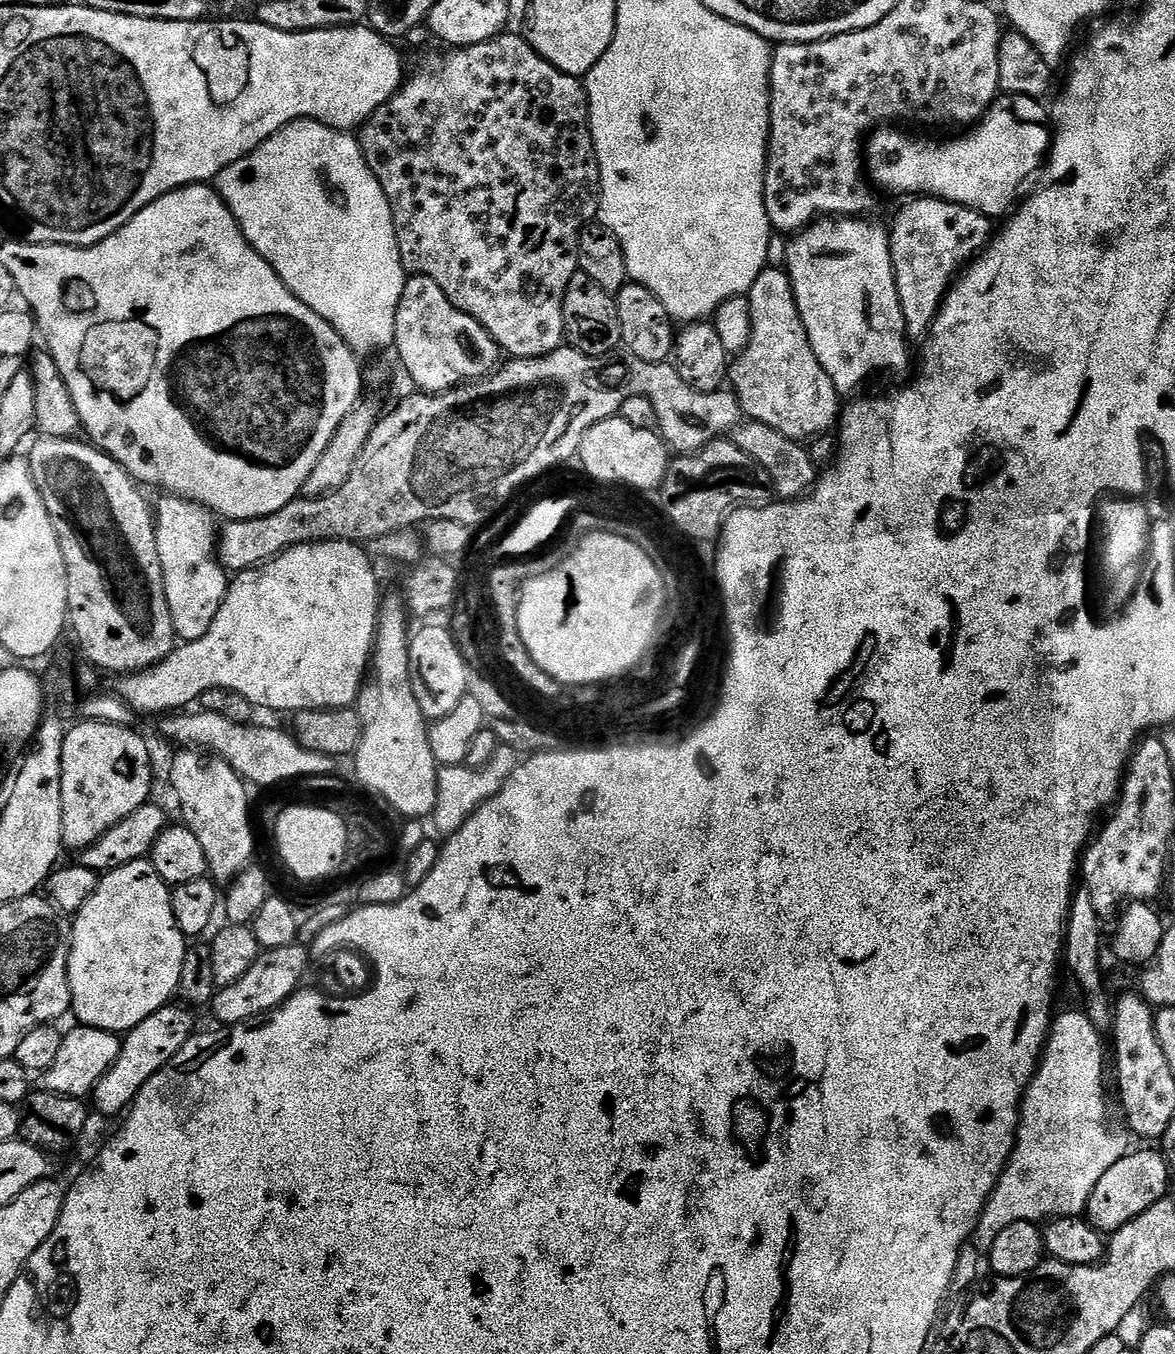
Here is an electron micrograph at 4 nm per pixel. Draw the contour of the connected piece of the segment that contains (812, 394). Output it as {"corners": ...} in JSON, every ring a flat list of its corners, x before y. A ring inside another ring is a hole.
{"corners":[[765,267,762,274,747,292,750,302,750,342,746,350,742,350,730,364,730,388,740,401,741,413,748,420,757,420,778,434,786,434,786,438,797,442,808,442,813,438,831,433,837,427,838,417,842,412,841,393,837,392,834,382,830,382,830,374,822,370,814,350,810,346,810,338,806,334,806,326,798,314,798,306,794,302,794,290,783,267]]}

